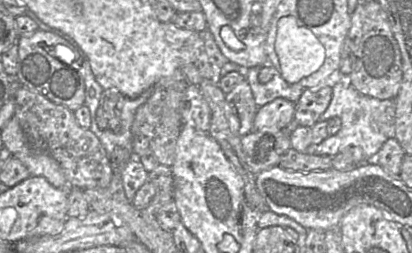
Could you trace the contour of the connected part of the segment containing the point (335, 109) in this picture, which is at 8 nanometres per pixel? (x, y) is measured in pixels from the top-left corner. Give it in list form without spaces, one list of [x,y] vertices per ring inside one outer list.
[[[334,78],[331,82],[332,98],[318,121],[328,121],[331,118],[338,117],[341,120],[341,128],[335,135],[327,137],[321,143],[311,145],[310,154],[334,157],[348,147],[360,147],[363,151],[364,162],[374,161],[382,145],[389,139],[378,131],[376,119],[387,109],[395,109],[395,99],[380,100],[364,95],[356,90],[346,78]]]

